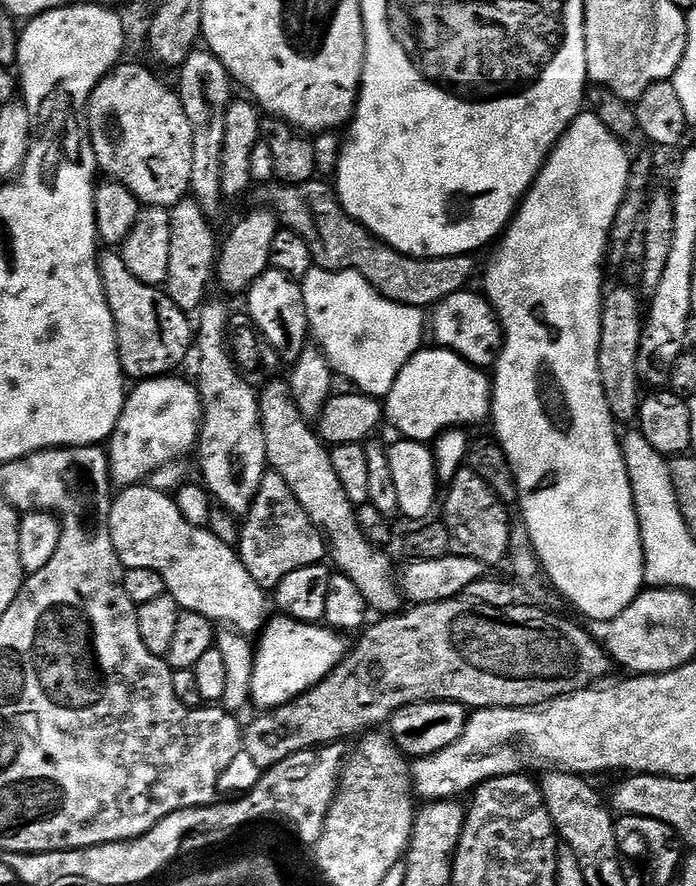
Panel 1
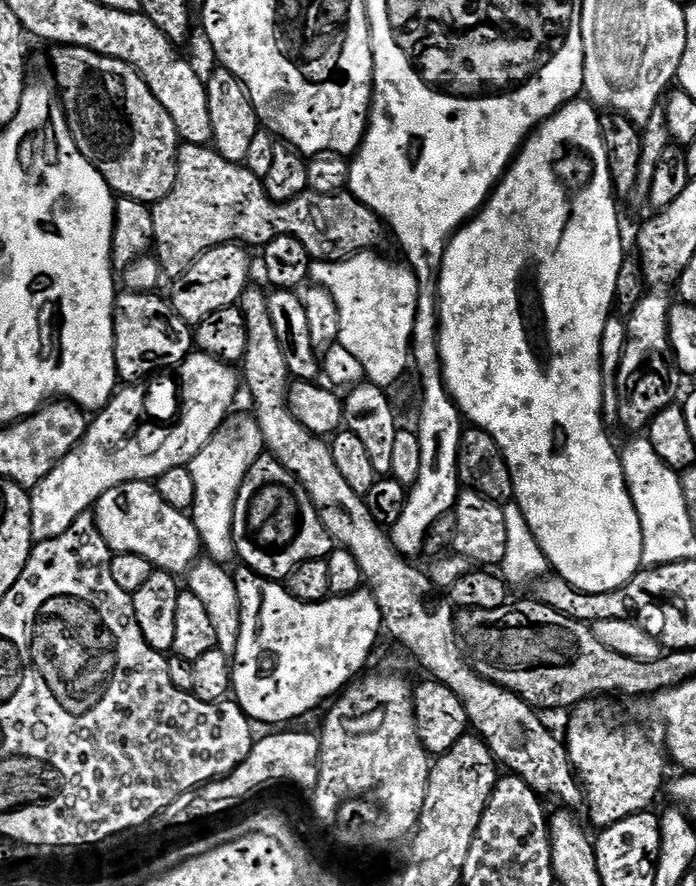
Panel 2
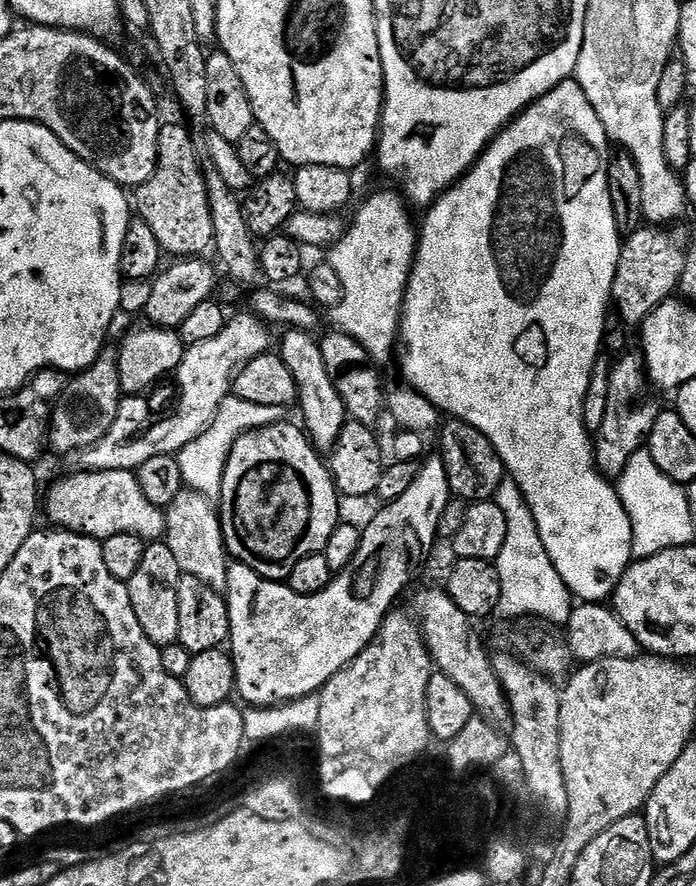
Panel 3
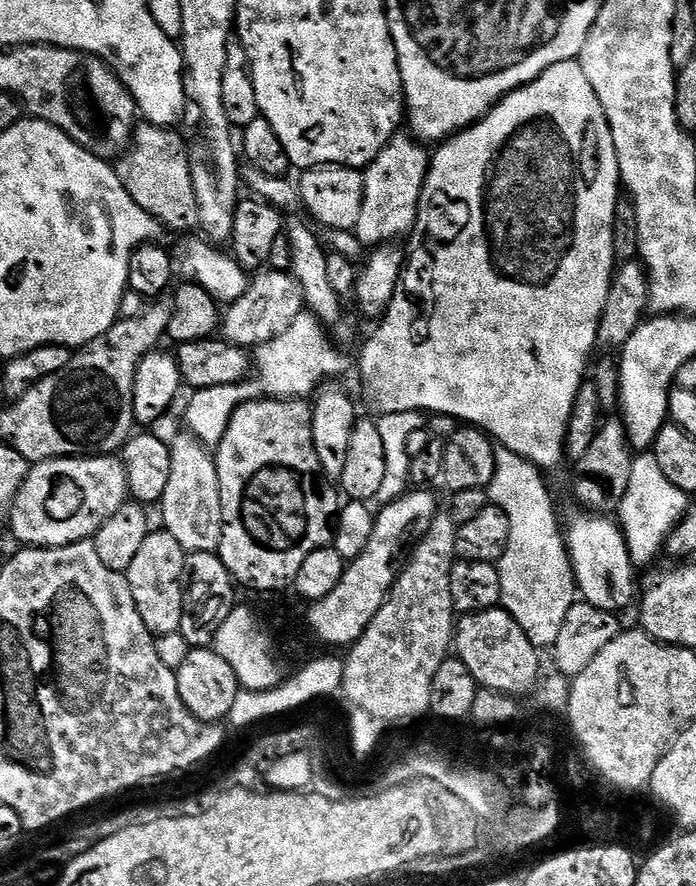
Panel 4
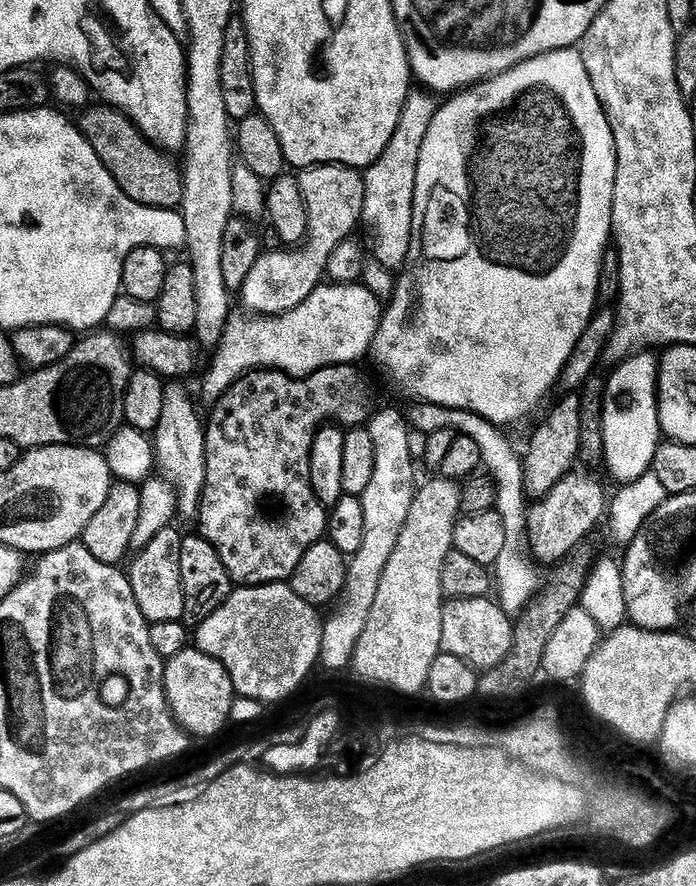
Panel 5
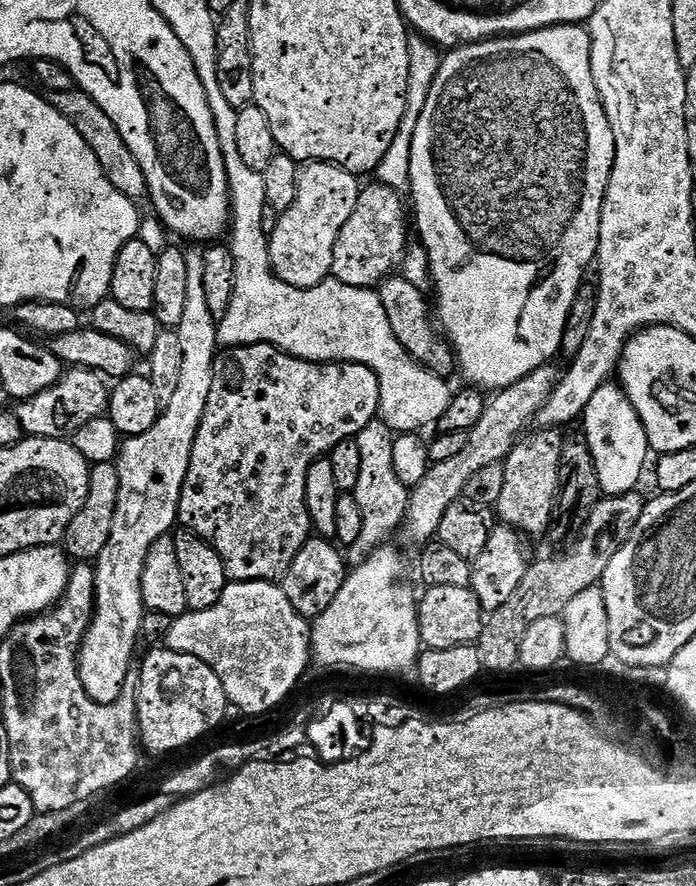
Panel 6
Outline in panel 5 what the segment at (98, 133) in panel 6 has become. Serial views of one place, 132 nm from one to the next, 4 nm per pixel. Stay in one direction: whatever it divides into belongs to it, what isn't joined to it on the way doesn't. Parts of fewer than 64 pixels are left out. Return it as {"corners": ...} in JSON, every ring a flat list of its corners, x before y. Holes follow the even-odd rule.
{"corners":[[111,106,88,108,78,119,80,133,94,146,94,154,110,170,114,182,131,198,142,206,151,208,179,209,184,203,184,174,181,165,175,164,167,151,151,144,136,129,136,124,129,116]]}

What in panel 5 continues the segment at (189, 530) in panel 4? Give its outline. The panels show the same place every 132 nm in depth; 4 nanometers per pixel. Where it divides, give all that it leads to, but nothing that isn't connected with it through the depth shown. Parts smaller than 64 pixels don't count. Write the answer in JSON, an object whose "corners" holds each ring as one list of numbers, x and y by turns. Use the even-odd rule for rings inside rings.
{"corners":[[169,379,164,386,162,413,152,433,155,459,165,479,176,489,178,512,182,517,195,517,200,510,200,498,205,487,205,434,190,394,181,379]]}

